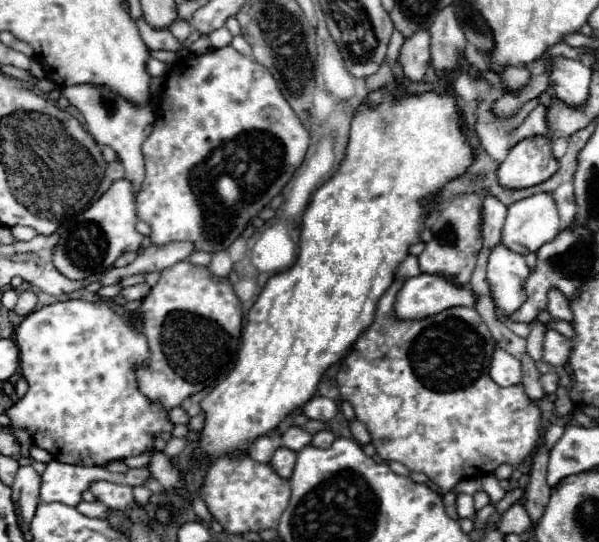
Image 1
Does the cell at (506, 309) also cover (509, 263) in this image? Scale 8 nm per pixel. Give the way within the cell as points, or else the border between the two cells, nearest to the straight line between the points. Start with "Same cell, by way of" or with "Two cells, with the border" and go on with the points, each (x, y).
Same cell, by way of (507, 293)

